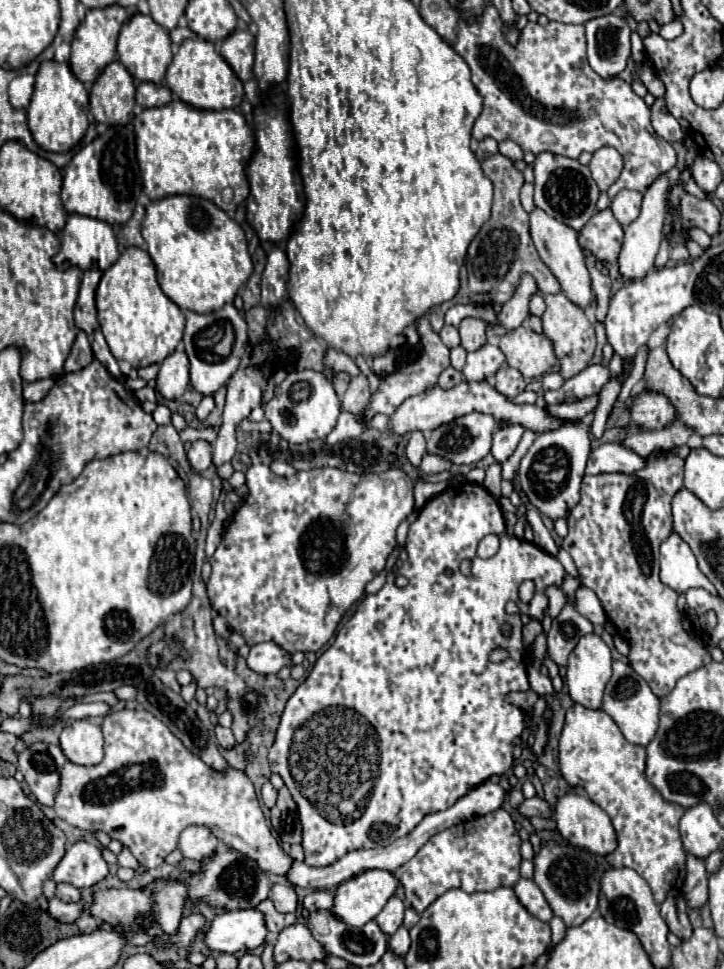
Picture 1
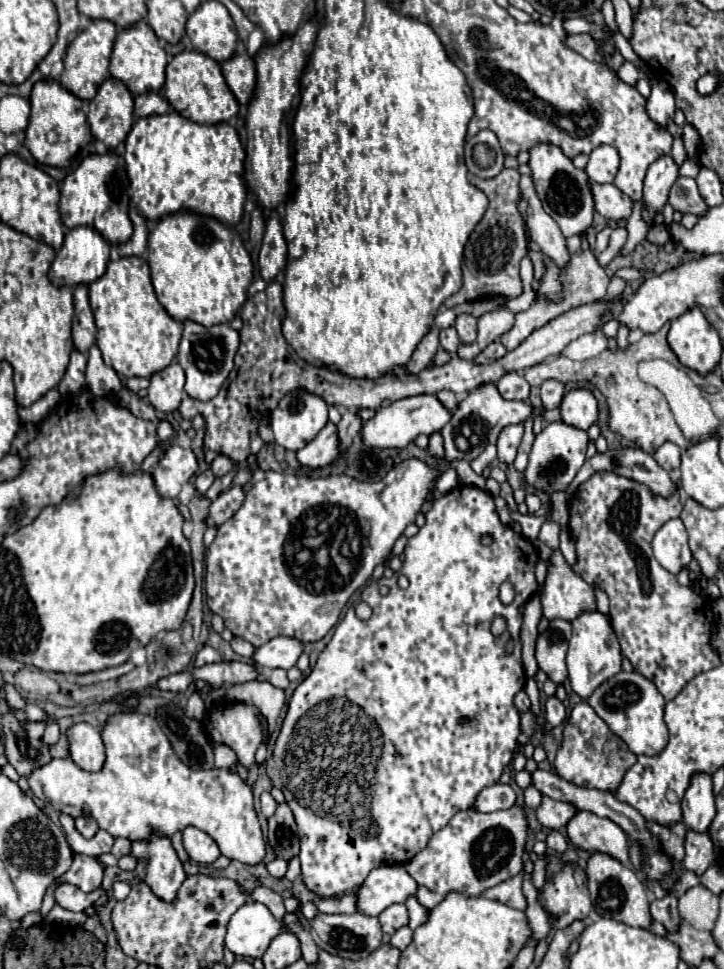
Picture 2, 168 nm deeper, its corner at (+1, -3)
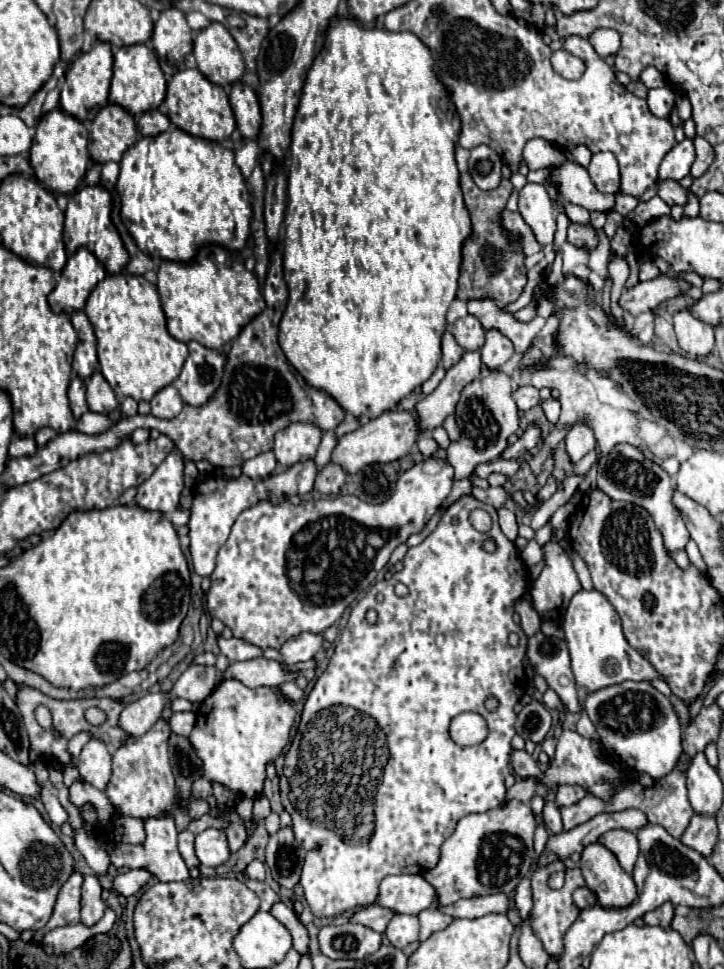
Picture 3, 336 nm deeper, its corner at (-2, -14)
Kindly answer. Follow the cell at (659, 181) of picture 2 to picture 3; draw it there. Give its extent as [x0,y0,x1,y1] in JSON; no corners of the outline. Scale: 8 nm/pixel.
[659,138,695,180]

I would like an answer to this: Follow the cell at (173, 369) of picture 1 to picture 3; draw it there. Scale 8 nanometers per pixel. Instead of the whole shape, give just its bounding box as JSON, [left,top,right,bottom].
[151,384,183,418]

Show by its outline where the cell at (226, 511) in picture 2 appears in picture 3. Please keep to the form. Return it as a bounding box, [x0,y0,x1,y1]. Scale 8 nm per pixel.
[189,460,317,578]

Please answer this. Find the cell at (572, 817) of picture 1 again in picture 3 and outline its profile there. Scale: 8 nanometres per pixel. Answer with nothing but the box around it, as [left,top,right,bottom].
[599,830,639,874]

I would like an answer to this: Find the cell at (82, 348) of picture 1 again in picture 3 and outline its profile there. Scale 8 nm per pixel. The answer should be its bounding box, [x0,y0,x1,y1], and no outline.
[69,376,89,420]

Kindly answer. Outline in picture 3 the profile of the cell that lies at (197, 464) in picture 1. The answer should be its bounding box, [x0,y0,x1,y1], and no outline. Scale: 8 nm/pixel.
[135,452,183,514]

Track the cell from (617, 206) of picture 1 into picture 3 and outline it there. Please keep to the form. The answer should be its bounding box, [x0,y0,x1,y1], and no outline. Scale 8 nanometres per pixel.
[527,160,615,212]

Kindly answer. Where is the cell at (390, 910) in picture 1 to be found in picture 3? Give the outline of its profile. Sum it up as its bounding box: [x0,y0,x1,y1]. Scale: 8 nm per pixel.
[385,914,419,948]

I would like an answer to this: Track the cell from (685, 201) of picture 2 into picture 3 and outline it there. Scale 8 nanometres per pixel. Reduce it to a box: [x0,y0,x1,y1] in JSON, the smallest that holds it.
[655,180,687,206]

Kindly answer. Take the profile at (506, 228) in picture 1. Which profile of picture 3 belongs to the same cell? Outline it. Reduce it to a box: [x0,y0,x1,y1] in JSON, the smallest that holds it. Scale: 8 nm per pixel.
[457,172,527,304]

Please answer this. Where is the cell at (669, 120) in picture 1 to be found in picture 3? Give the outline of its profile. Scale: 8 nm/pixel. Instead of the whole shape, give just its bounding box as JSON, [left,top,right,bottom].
[647,86,675,118]

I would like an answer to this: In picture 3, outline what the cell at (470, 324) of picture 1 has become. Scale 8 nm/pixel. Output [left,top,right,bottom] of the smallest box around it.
[451,314,485,350]

